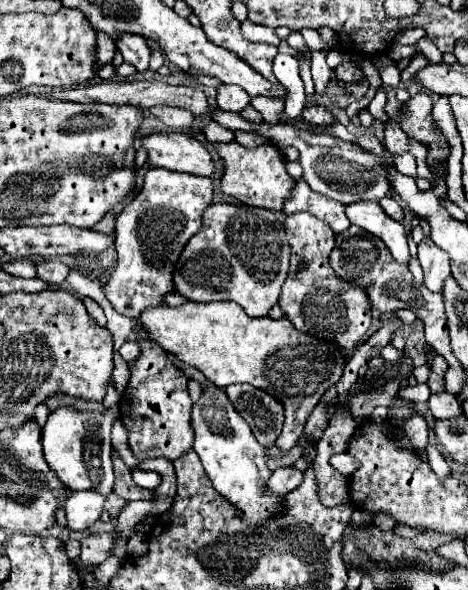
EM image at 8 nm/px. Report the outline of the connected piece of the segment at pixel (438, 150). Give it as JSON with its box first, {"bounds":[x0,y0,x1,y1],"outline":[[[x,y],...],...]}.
{"bounds":[401,93,451,175],"outline":[[[417,93],[409,101],[403,103],[401,111],[401,129],[407,133],[407,137],[417,139],[427,147],[427,169],[439,175],[447,173],[447,157],[451,153],[449,141],[441,133],[439,125],[435,123],[431,111],[433,111],[433,99],[427,93]]]}

